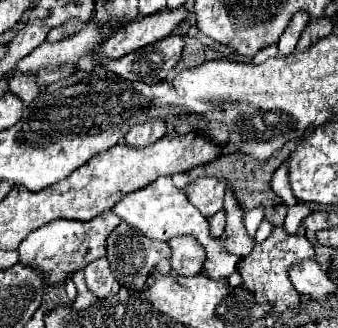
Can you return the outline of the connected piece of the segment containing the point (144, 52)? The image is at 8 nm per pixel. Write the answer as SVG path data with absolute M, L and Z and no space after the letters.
M172 33L148 47L124 55L122 59L114 61L100 59L100 63L128 81L156 83L166 79L170 69L180 61L182 49L184 49L184 37Z

